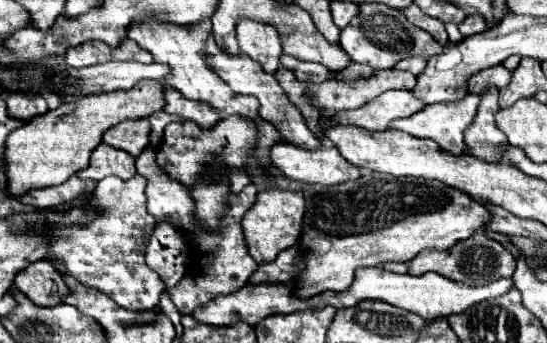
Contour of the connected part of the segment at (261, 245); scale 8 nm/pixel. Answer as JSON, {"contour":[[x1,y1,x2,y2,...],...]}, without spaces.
{"contour":[[265,189,265,191,261,191,257,195,255,205,241,219,249,255,261,265,261,263,275,261,277,255,283,249,293,247,301,239,301,233,303,233,303,213,305,213,303,193,283,191,283,189]]}

